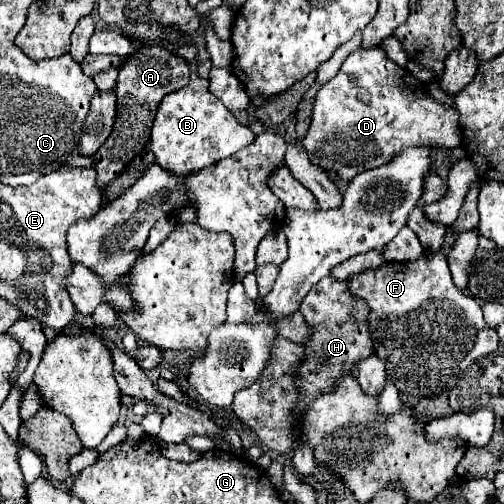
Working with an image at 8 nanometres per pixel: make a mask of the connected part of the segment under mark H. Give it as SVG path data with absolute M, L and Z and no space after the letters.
M326 276L304 298L300 312L314 328L310 342L304 344L306 360L302 362L300 374L296 378L296 386L300 390L298 406L304 408L308 402L312 402L312 398L316 398L316 394L324 394L332 390L332 384L340 378L342 370L348 370L348 366L354 368L358 360L368 358L374 350L372 350L372 338L368 326L368 316L370 316L368 304L362 298L352 298L348 290L348 282Z

